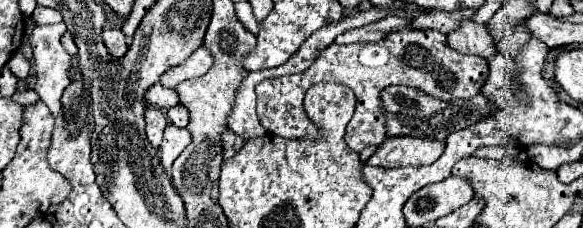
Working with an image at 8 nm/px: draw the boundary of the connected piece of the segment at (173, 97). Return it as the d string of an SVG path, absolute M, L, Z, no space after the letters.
M161 83L153 85L153 87L145 93L145 99L147 99L149 105L157 105L157 107L161 107L161 109L171 109L171 107L175 107L175 105L179 103L177 91L165 89Z

